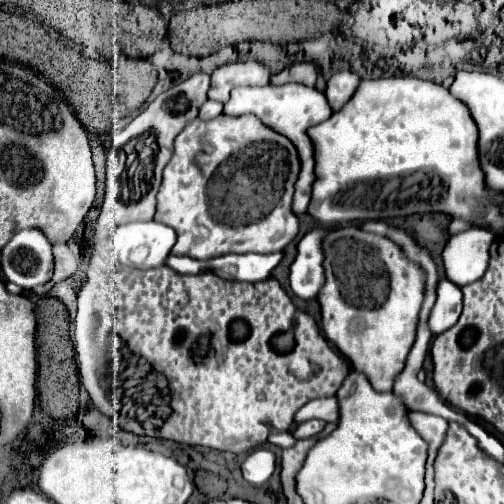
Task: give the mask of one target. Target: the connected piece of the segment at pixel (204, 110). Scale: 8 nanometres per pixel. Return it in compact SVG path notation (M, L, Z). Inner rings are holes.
M206 101L206 103L200 107L200 113L198 113L198 117L200 117L202 121L214 119L214 117L218 117L218 115L222 115L222 105L216 103L216 101Z

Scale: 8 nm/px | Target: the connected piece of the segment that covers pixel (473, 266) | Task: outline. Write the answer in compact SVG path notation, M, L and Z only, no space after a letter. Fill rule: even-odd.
M474 229L452 235L442 253L446 277L458 287L480 279L488 267L490 243L492 235L488 231Z

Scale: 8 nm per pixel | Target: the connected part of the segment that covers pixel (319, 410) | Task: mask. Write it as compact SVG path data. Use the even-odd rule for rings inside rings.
M336 397L308 401L308 403L296 413L296 423L308 421L308 419L322 419L322 421L326 421L326 423L336 423L336 421L338 421Z

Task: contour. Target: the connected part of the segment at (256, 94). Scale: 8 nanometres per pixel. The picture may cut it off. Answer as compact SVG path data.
M300 83L264 85L264 87L236 87L236 89L232 89L230 101L224 105L224 113L230 115L230 117L252 113L252 115L260 117L260 121L264 125L282 133L284 137L288 137L296 145L296 149L300 153L302 169L300 169L300 177L296 181L296 193L294 193L292 209L294 209L296 215L308 213L308 205L310 205L310 199L312 199L312 181L316 179L316 175L314 175L314 163L316 161L314 161L314 145L312 145L306 131L308 131L308 127L318 125L332 115L332 109L330 109L324 93L320 93L314 87L300 85Z

